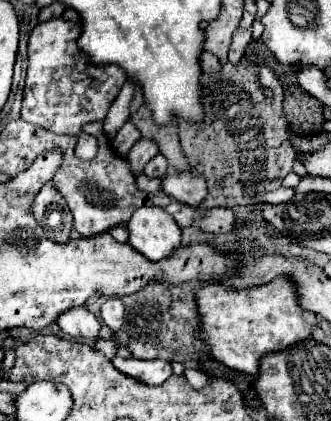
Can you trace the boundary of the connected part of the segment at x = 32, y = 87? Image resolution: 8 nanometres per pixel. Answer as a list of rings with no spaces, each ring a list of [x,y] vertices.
[[[52,18],[48,22],[38,22],[30,32],[28,42],[28,68],[26,68],[26,86],[24,86],[24,102],[22,102],[22,120],[42,126],[54,134],[80,134],[82,126],[88,122],[102,122],[108,114],[108,108],[116,100],[120,88],[126,82],[126,72],[118,66],[96,66],[90,58],[78,50],[78,36],[82,34],[82,26],[72,20]]]

